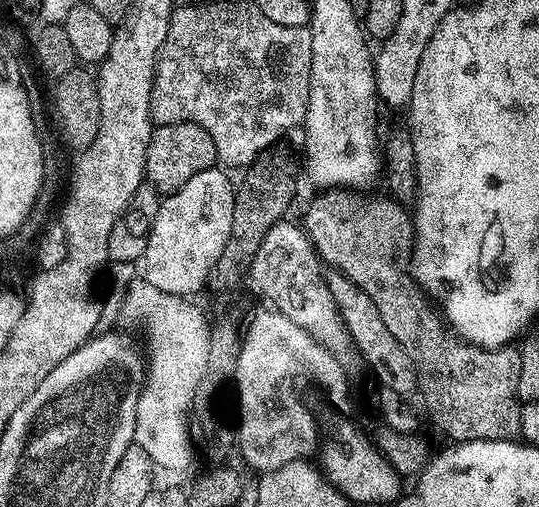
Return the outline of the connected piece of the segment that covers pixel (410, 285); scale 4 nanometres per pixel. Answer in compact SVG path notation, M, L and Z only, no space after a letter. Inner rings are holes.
M327 188L324 189L322 192L316 193L319 195L317 195L316 198L313 199L312 202L308 204L307 211L305 211L303 214L303 220L301 219L301 226L303 230L306 231L309 240L315 246L315 250L317 254L322 259L322 261L326 263L328 267L330 267L330 269L341 271L341 273L344 274L345 277L350 282L352 282L353 284L357 284L357 288L361 288L361 292L365 292L365 296L369 296L369 300L377 308L377 313L381 315L381 320L383 321L383 323L385 323L385 328L389 328L389 333L392 336L397 336L397 344L401 344L401 348L405 348L405 352L409 356L409 360L413 360L413 368L417 372L417 380L419 381L419 388L417 391L418 397L420 399L423 397L423 406L425 409L427 409L428 416L431 417L433 421L435 421L436 428L439 429L440 432L443 433L445 437L451 438L447 440L450 440L452 443L458 444L460 442L509 442L518 439L520 437L519 429L521 428L521 416L519 415L519 407L521 403L519 401L519 393L517 392L517 380L521 376L521 356L519 355L518 349L516 349L516 347L511 344L506 344L504 346L496 346L494 348L488 348L486 346L475 346L474 343L470 341L464 341L463 338L461 338L459 334L457 334L455 330L453 330L451 326L448 325L448 323L445 321L444 315L440 313L438 309L436 309L436 307L433 305L432 299L428 297L423 287L418 286L418 284L415 283L414 276L411 275L410 269L408 269L408 267L405 265L404 260L410 259L411 249L413 249L415 246L415 224L412 215L409 213L408 207L404 205L404 203L396 202L394 197L388 196L386 193L383 193L384 195L367 194L367 193L371 193L371 192L364 192L362 189L359 188Z

